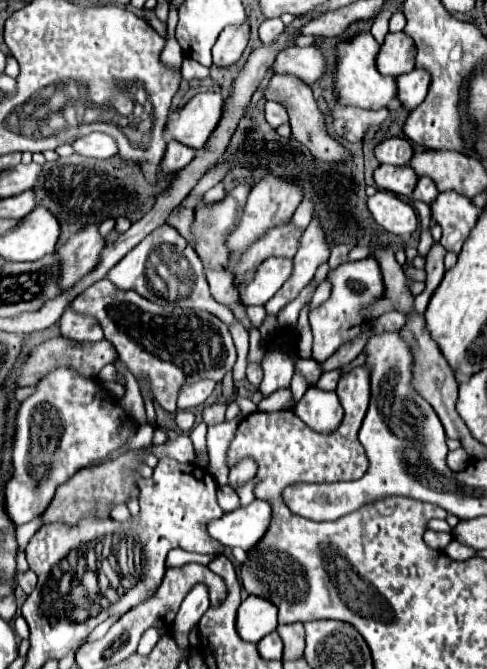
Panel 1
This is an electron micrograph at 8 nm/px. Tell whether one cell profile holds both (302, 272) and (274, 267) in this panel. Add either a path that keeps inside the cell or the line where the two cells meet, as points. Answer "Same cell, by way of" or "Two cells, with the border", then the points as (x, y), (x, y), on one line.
Two cells, with the border (264, 307), (265, 304), (267, 304), (267, 302), (281, 289), (284, 283), (290, 278), (291, 274), (293, 273), (293, 259)

